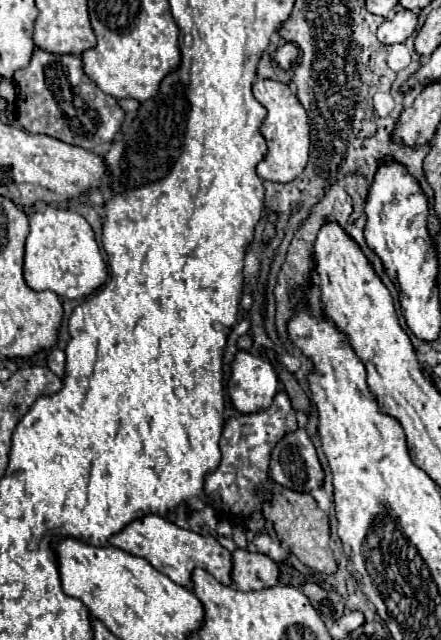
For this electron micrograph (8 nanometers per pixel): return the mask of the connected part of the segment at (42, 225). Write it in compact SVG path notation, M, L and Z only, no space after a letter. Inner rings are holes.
M47 207L31 215L31 231L25 245L25 283L35 291L55 291L59 297L79 299L91 295L107 281L107 265L101 257L91 225L75 211Z

